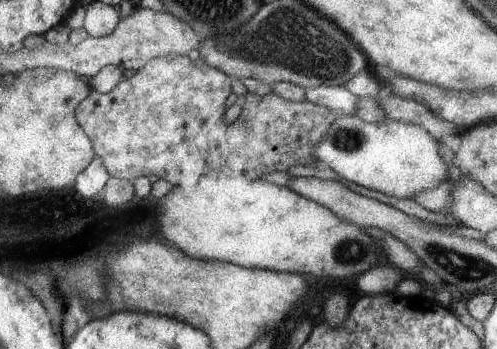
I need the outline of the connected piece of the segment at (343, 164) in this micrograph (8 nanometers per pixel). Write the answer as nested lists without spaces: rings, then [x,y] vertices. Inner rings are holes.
[[[355,114],[343,115],[332,123],[328,136],[324,136],[324,140],[320,140],[320,144],[316,144],[316,158],[318,158],[319,166],[330,168],[338,176],[359,186],[378,190],[388,196],[412,200],[420,192],[438,188],[444,180],[448,179],[449,166],[439,154],[439,144],[440,141],[437,142],[431,133],[420,128],[418,124],[408,124],[404,120],[368,123]]]

